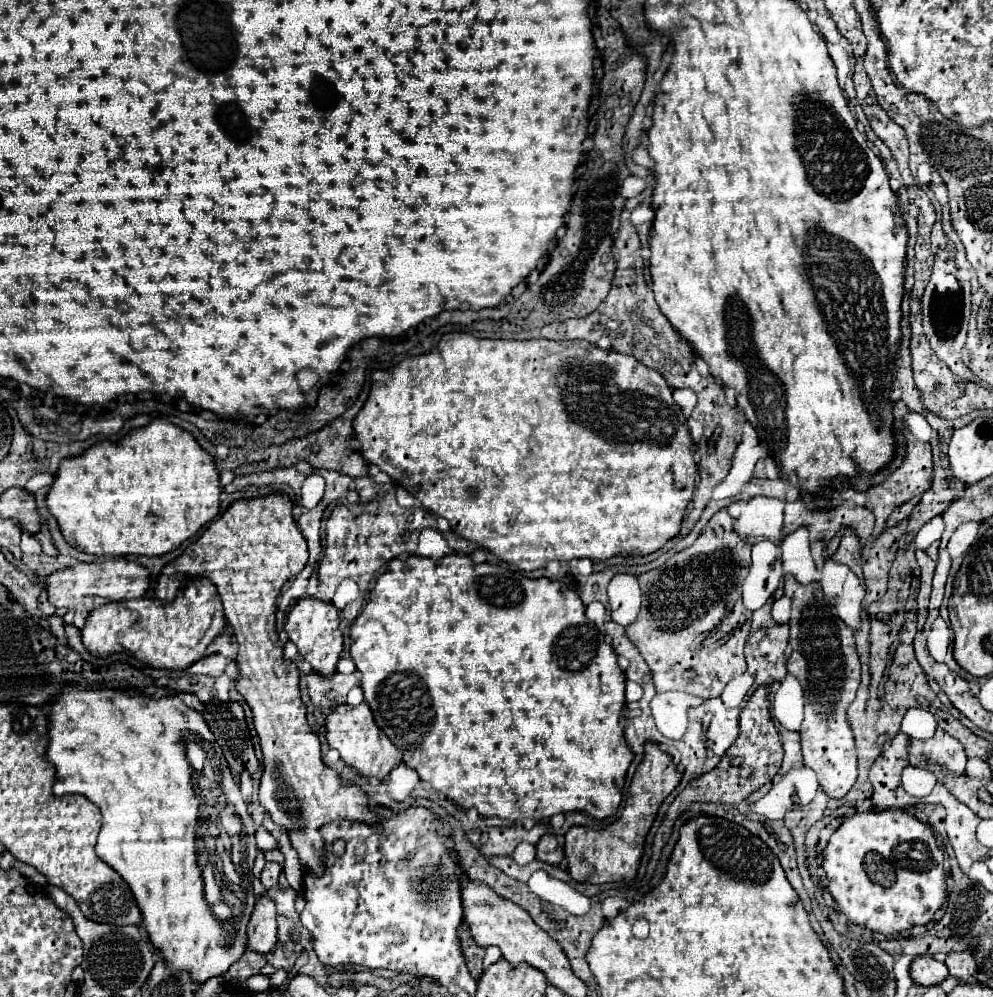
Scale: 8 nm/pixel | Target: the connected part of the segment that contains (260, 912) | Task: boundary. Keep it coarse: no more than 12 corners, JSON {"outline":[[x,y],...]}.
{"outline":[[261,894],[247,922],[247,946],[275,948],[275,902]]}

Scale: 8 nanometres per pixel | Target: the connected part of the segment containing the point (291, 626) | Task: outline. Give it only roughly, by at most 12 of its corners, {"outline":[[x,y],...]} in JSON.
{"outline":[[299,600],[285,622],[289,640],[321,676],[343,650],[341,612]]}

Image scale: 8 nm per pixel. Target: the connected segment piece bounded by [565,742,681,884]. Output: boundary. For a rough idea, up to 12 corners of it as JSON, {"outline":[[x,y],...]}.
{"outline":[[647,742],[617,820],[571,826],[577,882],[631,880],[661,802],[677,788],[673,758]]}

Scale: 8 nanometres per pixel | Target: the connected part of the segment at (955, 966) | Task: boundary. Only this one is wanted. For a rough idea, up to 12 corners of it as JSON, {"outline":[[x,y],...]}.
{"outline":[[977,948],[949,954],[945,964],[949,974],[969,980],[975,970]]}

